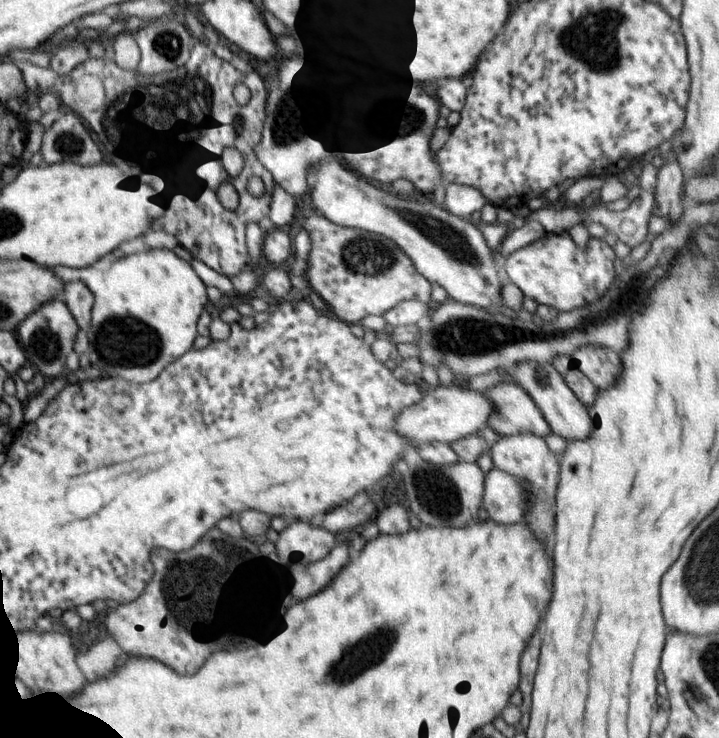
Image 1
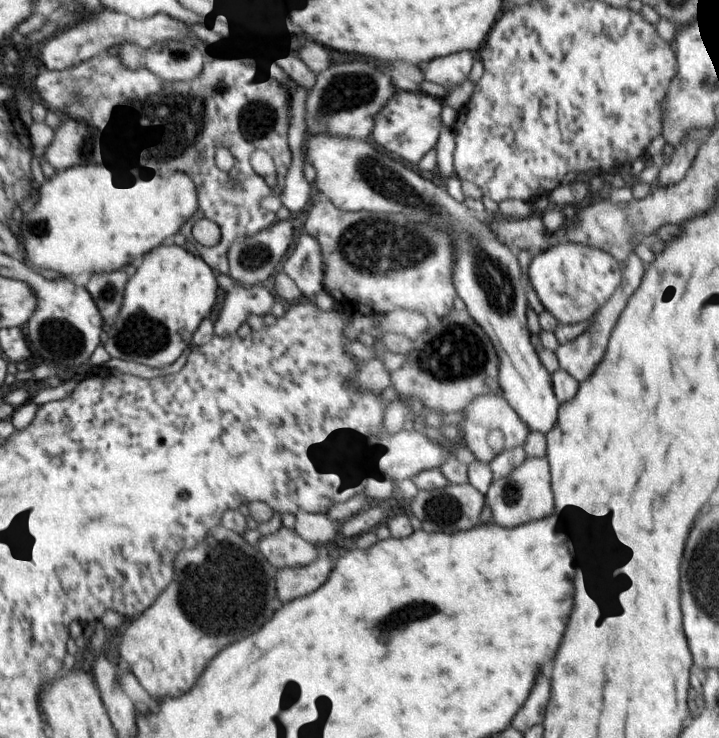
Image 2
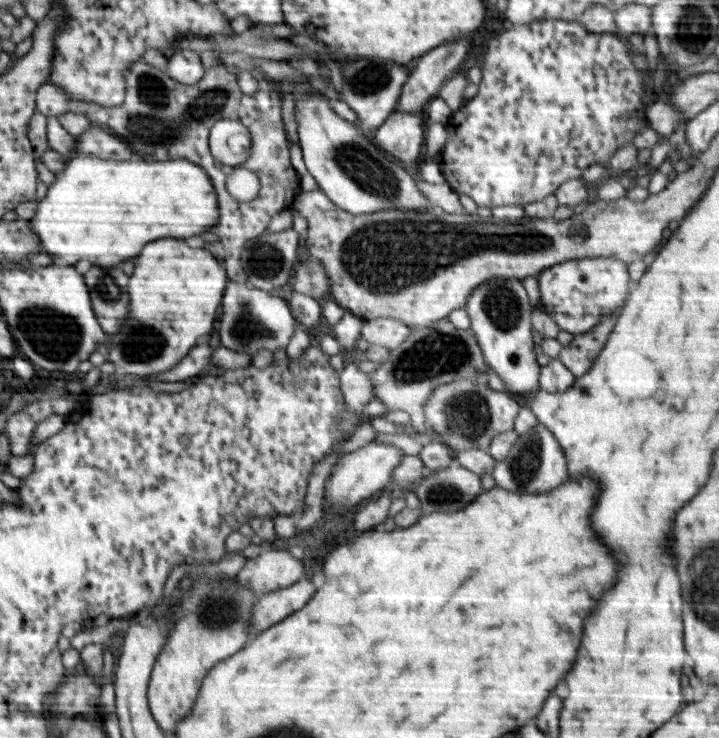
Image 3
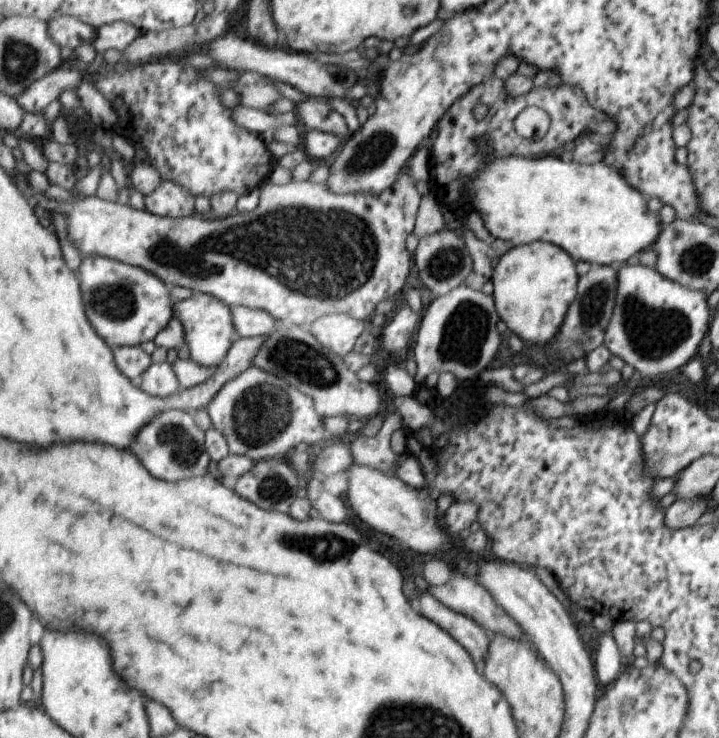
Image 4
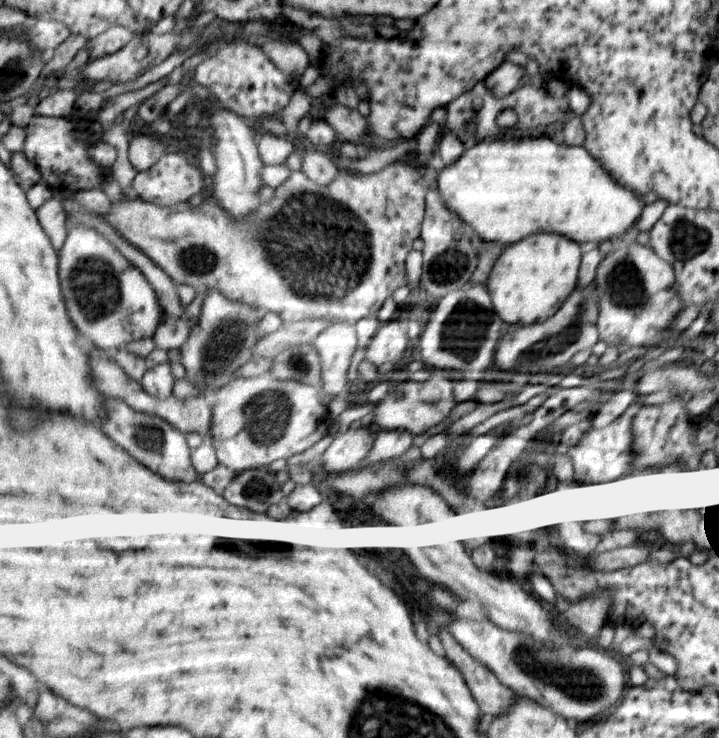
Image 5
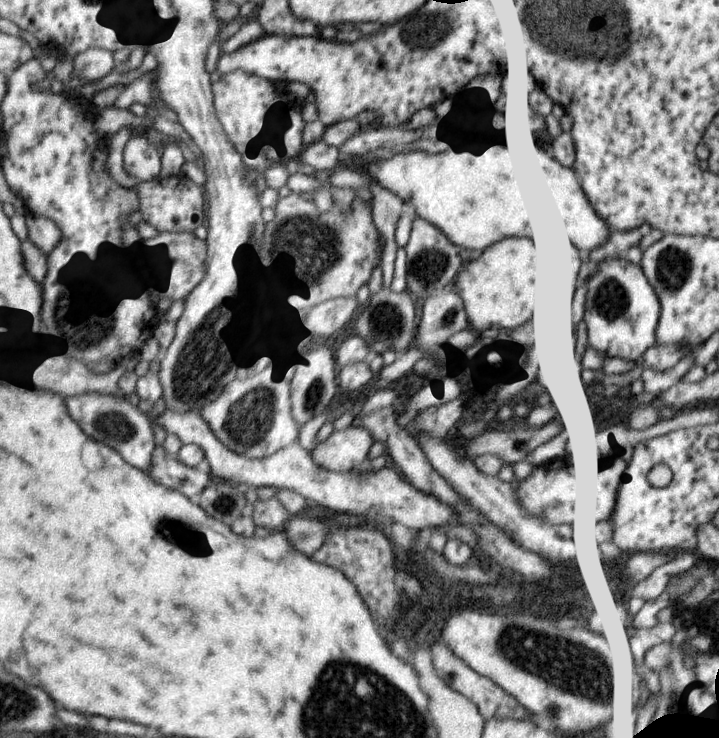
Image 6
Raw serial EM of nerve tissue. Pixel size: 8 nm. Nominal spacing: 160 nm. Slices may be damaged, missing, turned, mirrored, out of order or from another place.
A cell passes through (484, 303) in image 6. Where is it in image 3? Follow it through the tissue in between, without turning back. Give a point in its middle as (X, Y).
(176, 289)

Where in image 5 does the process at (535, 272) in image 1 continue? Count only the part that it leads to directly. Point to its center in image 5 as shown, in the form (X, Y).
(110, 298)

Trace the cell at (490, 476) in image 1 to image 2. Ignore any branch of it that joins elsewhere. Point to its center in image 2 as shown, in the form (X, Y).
(524, 495)

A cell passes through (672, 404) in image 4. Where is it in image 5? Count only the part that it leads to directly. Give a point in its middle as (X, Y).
(605, 454)

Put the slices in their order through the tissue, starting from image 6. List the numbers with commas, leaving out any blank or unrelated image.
6, 5, 4, 3, 2, 1

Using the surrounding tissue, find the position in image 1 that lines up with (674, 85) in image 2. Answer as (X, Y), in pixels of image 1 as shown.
(677, 83)

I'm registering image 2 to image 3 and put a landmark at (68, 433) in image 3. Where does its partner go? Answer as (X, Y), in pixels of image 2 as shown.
(72, 417)

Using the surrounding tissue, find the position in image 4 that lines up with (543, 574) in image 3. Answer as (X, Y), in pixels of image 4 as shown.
(175, 574)

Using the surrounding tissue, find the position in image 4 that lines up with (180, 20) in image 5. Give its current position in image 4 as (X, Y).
(186, 35)

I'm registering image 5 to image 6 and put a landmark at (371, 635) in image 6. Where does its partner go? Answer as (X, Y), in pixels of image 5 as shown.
(390, 638)

